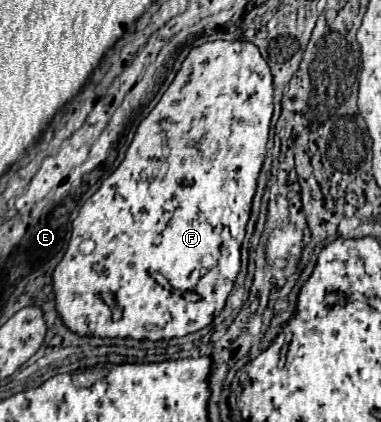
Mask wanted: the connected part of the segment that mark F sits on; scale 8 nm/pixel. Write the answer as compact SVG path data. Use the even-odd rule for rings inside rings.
M215 40L215 42L205 42L199 48L193 48L189 56L185 58L181 70L177 72L173 84L167 88L163 94L161 102L151 110L151 114L139 124L135 138L127 150L125 160L121 166L101 184L101 188L81 206L79 216L73 222L73 234L69 240L69 248L57 268L53 270L53 288L57 294L57 314L61 316L63 324L79 334L79 336L97 336L97 338L133 338L133 340L171 340L171 338L181 338L185 334L193 334L205 326L212 323L217 312L223 310L229 292L231 292L235 278L239 274L239 248L245 236L245 226L249 220L251 212L251 200L255 194L257 186L257 176L267 152L267 136L269 136L269 122L273 116L273 80L271 80L271 70L267 62L261 58L259 50L255 44L247 40L237 40L237 42L227 42L227 40ZM67 258L77 258L77 260L87 260L95 262L93 274L79 274L79 270L71 270L67 266ZM109 292L121 306L121 320L113 322L111 320L111 310L109 306L101 300L99 294Z

